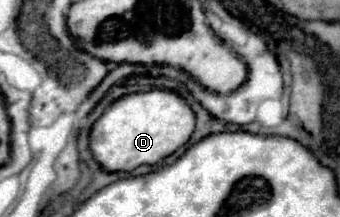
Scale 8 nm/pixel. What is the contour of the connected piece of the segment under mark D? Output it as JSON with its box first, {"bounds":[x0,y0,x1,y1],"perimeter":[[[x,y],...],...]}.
{"bounds":[89,90,195,172],"perimeter":[[[149,90],[139,94],[127,94],[115,100],[101,118],[91,128],[89,148],[95,156],[95,160],[109,172],[131,172],[141,164],[157,164],[165,156],[171,156],[177,148],[181,148],[193,134],[195,128],[195,114],[185,104],[185,100],[175,94],[173,90]]]}

